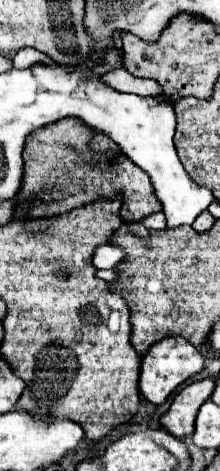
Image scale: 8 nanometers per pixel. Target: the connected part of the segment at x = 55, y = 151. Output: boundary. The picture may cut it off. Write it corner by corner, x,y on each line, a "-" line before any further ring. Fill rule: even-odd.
65,117
33,131
27,137
23,149
25,175
23,189
17,201
39,201
33,203
33,207
29,209
33,217
61,215
75,207
115,197
121,199
121,217
127,223
141,221
143,217
161,211
163,205
159,203
159,199
155,199
155,189
147,173
141,167
137,167
127,155
95,153
91,149
93,135
93,129
77,117

